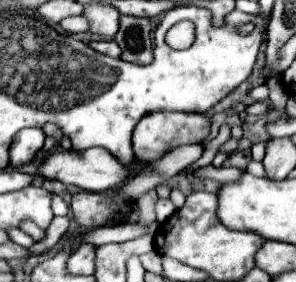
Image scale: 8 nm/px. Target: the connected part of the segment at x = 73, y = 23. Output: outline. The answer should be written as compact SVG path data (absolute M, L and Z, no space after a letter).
M70 16L70 18L64 18L60 22L60 26L68 32L68 34L78 34L78 32L88 32L88 20L84 20L84 16Z

